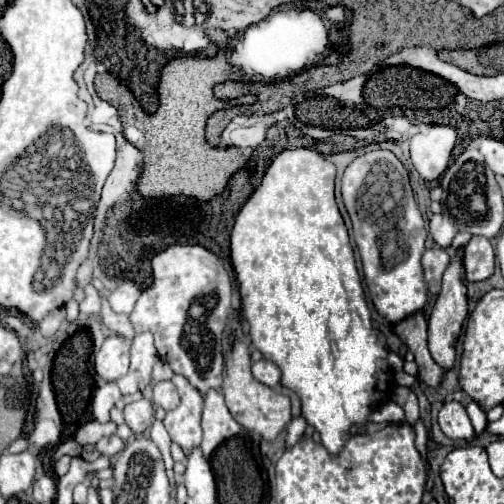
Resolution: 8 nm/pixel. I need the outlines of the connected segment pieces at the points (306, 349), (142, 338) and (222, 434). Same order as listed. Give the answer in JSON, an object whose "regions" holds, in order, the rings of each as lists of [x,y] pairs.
{"regions":[[[[301,147],[301,149],[285,149],[283,153],[279,153],[273,159],[273,163],[269,165],[269,169],[265,171],[265,177],[263,177],[261,185],[251,193],[251,197],[247,199],[247,203],[243,205],[243,209],[235,217],[235,227],[231,231],[231,263],[233,263],[233,269],[235,269],[237,281],[239,281],[241,309],[243,309],[245,319],[249,321],[251,343],[263,353],[263,357],[267,361],[273,361],[275,365],[279,365],[281,385],[289,387],[291,391],[295,391],[299,395],[301,413],[307,419],[307,423],[313,425],[321,433],[321,441],[331,453],[339,453],[343,449],[345,441],[349,439],[349,433],[347,433],[349,427],[353,423],[365,425],[367,415],[375,407],[379,407],[383,401],[387,401],[387,395],[389,395],[387,387],[389,387],[389,381],[391,381],[391,369],[389,369],[389,363],[387,363],[385,337],[381,335],[379,329],[373,327],[373,321],[371,321],[371,311],[367,307],[361,277],[357,273],[355,255],[353,255],[353,249],[351,249],[351,243],[349,243],[349,233],[347,233],[347,227],[345,227],[343,217],[339,213],[339,207],[335,203],[333,185],[335,185],[335,165],[329,161],[329,157],[321,155],[317,149]]],[[[151,333],[135,335],[133,345],[131,345],[129,373],[117,381],[121,393],[131,395],[135,391],[143,391],[151,383],[151,369],[157,359],[159,355],[153,345],[153,335]]],[[[211,389],[205,395],[205,415],[201,421],[203,427],[203,443],[201,451],[209,459],[209,455],[215,451],[217,445],[221,445],[225,439],[237,435],[241,431],[241,425],[233,419],[229,413],[223,393],[217,389]]]]}

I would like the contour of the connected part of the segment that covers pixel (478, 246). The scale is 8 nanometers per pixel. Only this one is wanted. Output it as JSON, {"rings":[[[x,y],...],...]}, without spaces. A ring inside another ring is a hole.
{"rings":[[[473,235],[469,243],[465,245],[463,255],[465,265],[465,279],[467,281],[483,281],[493,275],[495,267],[495,255],[489,239],[483,239],[481,235]]]}

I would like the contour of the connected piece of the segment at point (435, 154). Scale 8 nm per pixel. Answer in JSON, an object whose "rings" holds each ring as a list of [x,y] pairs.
{"rings":[[[429,125],[411,139],[411,161],[425,181],[439,179],[449,165],[455,145],[455,129],[447,125]]]}

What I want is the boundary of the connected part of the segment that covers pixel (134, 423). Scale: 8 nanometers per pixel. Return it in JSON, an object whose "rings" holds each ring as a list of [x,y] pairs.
{"rings":[[[149,399],[133,401],[123,409],[123,415],[125,415],[125,423],[133,429],[133,433],[141,435],[153,421],[153,403]]]}

